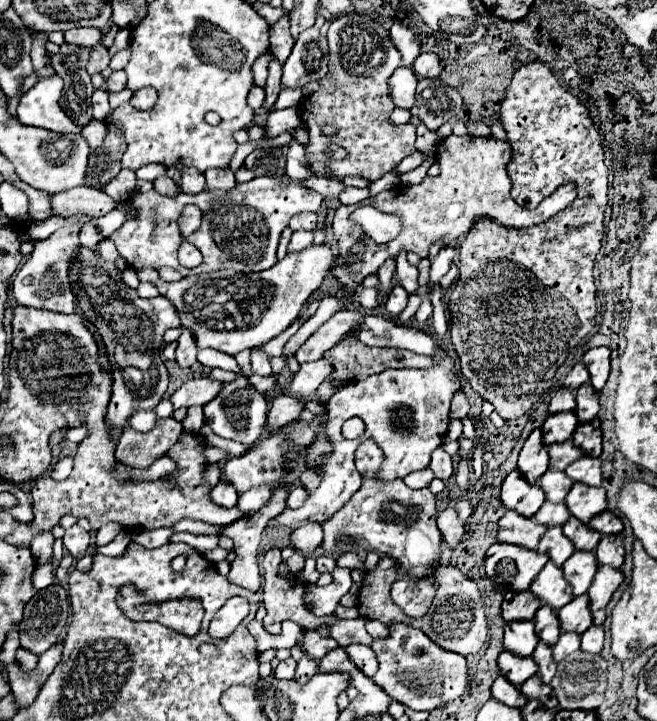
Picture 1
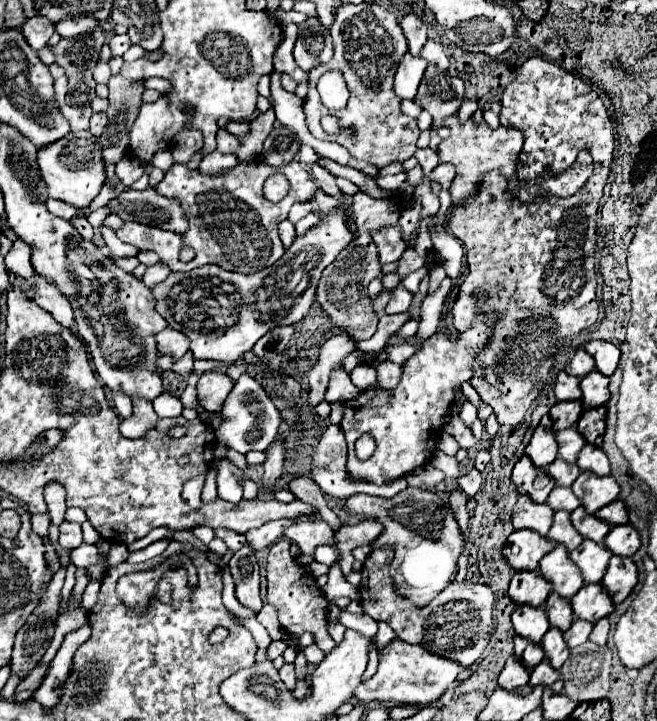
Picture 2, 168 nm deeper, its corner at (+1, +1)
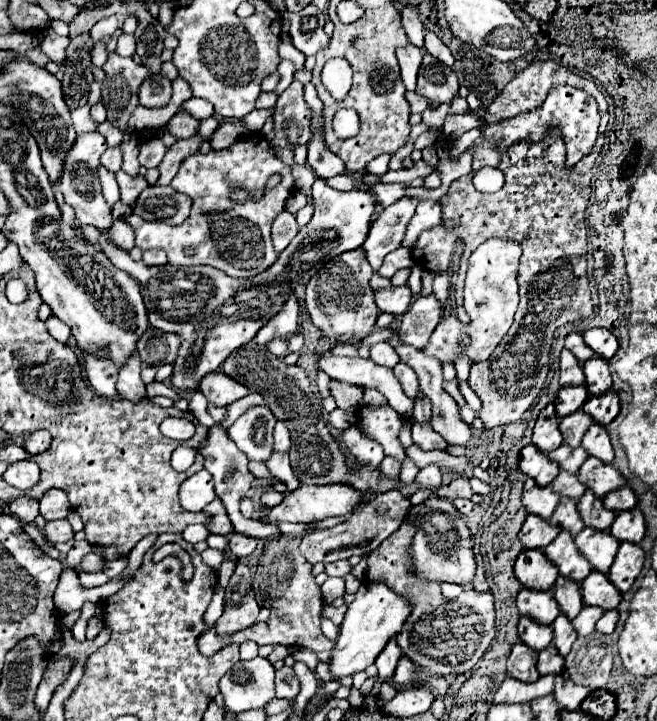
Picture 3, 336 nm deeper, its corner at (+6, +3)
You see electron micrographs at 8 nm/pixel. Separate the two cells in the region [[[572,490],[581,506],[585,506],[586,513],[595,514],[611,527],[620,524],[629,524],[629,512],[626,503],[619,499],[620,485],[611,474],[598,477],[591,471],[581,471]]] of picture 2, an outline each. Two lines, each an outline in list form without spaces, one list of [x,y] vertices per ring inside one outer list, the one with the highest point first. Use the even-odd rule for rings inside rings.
[[[588,470],[581,471],[571,487],[588,514],[595,514],[604,506],[609,506],[610,502],[619,499],[620,494],[620,485],[611,474],[598,477]]]
[[[622,499],[610,502],[609,506],[604,506],[595,513],[597,518],[610,524],[611,527],[620,524],[629,524],[629,512],[626,503]]]

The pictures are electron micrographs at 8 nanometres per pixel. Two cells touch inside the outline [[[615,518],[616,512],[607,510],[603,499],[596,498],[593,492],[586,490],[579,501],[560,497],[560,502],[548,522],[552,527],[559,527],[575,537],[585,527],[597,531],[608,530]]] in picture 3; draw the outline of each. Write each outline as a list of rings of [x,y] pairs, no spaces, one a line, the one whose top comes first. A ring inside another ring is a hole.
[[[589,490],[583,493],[583,496],[577,501],[576,507],[582,523],[597,531],[610,529],[616,518],[616,512],[607,510],[603,504],[603,499],[596,498]]]
[[[560,497],[560,502],[549,518],[549,524],[552,527],[559,527],[560,530],[570,532],[570,535],[575,537],[585,524],[582,523],[581,517],[577,513],[577,501],[566,497]]]

